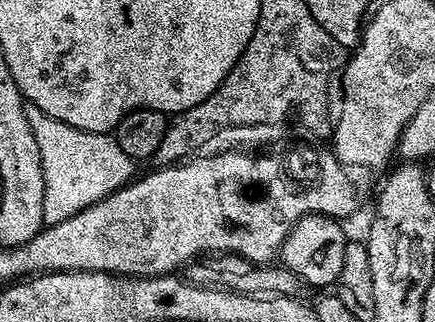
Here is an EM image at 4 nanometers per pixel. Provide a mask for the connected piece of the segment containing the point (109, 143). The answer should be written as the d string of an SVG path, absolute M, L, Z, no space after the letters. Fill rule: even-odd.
M26 103L25 116L39 146L44 169L44 225L59 224L88 205L111 195L133 180L135 160L130 159L115 136L88 133L49 117L36 105Z

